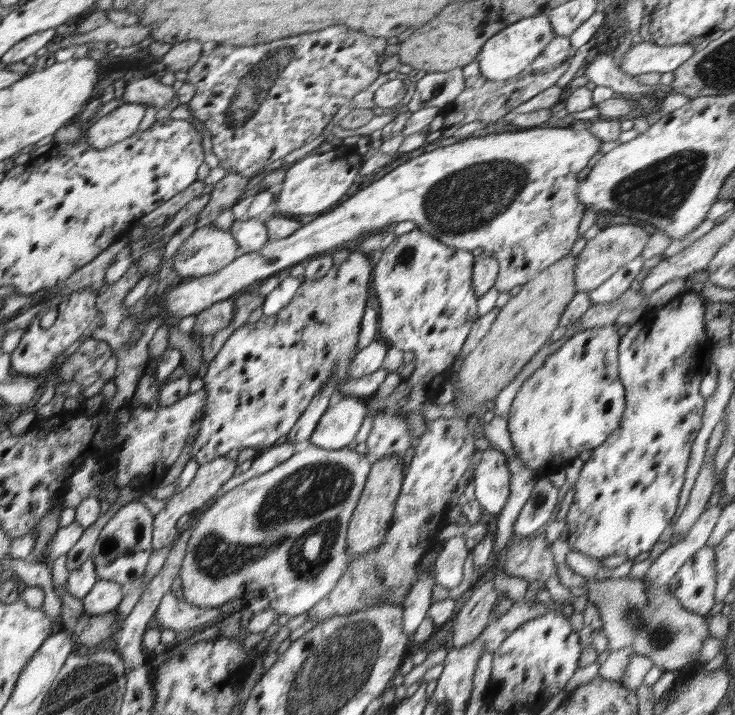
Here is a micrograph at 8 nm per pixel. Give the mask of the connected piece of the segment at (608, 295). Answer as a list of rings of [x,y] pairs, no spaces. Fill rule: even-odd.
[[[642,255],[637,256],[632,262],[619,268],[615,274],[605,281],[602,285],[589,292],[590,302],[594,304],[606,304],[618,298],[623,292],[630,289],[630,286],[636,276],[642,269],[645,261]]]

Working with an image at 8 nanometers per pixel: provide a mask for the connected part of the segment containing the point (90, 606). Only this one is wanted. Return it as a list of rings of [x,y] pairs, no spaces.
[[[112,580],[96,581],[96,584],[86,593],[81,602],[87,615],[102,615],[116,611],[126,593],[126,587]]]

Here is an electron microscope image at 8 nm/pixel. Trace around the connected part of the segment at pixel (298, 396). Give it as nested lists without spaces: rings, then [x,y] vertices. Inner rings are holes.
[[[357,250],[338,268],[331,268],[324,278],[302,282],[292,300],[282,310],[270,316],[263,315],[254,324],[244,324],[232,332],[218,354],[209,362],[203,377],[204,390],[208,391],[208,396],[203,406],[201,425],[192,445],[191,459],[201,465],[226,455],[234,448],[269,448],[280,436],[288,434],[310,401],[333,376],[337,378],[335,395],[339,397],[368,399],[375,394],[379,384],[390,373],[386,369],[380,367],[362,378],[347,378],[354,355],[355,338],[359,335],[366,308],[372,269],[368,255]]]

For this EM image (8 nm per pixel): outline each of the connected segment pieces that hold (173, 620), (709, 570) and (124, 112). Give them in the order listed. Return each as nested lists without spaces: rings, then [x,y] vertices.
[[[168,591],[160,601],[160,606],[153,617],[153,626],[174,632],[194,630],[208,622],[219,625],[221,607],[207,608],[194,606],[186,602],[183,597],[176,597],[174,592]]]
[[[708,546],[686,560],[667,588],[684,609],[706,618],[715,603],[715,551]]]
[[[119,103],[101,113],[89,123],[86,144],[104,150],[110,148],[138,131],[147,106],[142,103]]]

